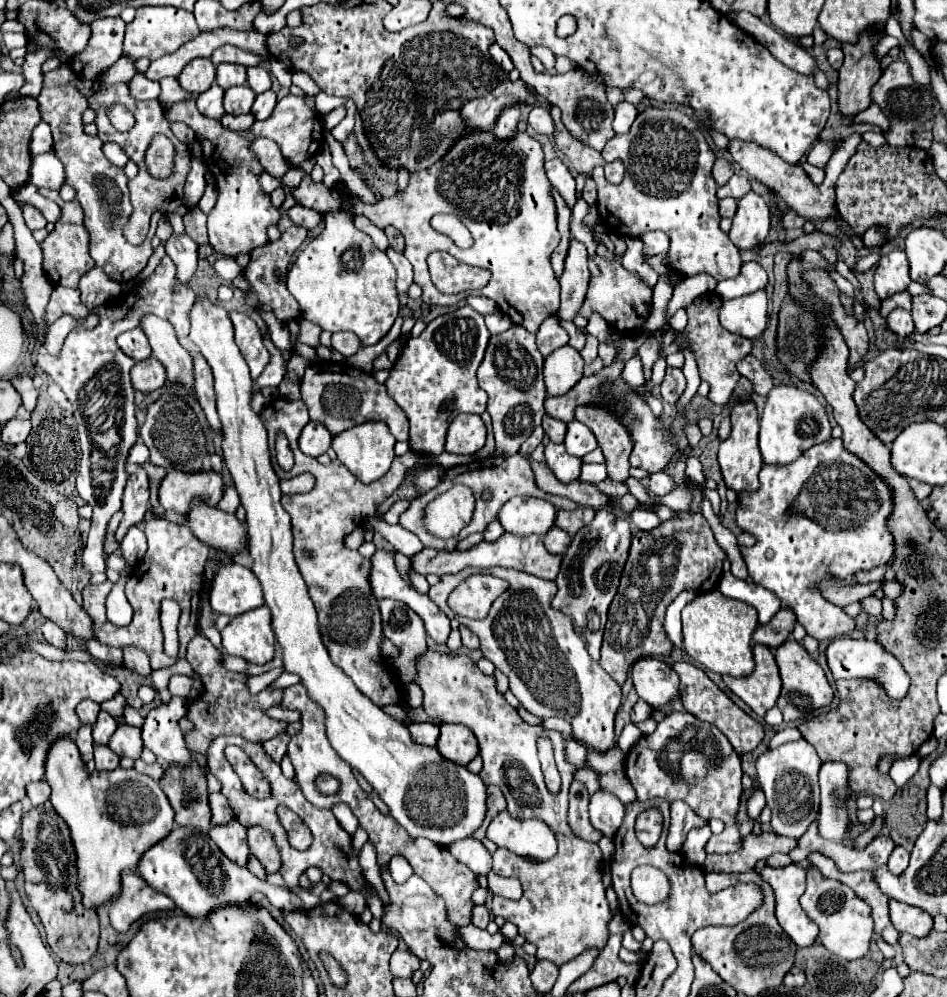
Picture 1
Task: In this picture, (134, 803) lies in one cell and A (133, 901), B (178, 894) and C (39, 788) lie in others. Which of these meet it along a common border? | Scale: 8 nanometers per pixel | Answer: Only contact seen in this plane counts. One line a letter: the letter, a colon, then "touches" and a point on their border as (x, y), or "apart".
A: touches (120, 884)
B: touches (152, 845)
C: touches (48, 786)

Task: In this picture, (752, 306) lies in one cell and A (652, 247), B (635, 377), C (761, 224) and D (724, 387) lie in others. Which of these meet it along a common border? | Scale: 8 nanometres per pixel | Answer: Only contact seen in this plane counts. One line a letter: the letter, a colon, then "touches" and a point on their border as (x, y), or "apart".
A: apart
B: apart
C: apart
D: touches (726, 328)

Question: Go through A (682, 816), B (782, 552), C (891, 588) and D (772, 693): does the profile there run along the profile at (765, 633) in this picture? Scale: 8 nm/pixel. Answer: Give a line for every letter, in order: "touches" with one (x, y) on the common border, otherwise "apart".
A: apart
B: touches (792, 610)
C: apart
D: touches (764, 646)

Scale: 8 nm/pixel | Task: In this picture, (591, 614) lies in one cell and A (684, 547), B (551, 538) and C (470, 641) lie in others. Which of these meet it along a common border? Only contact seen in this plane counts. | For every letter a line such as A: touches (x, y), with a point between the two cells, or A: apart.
A: touches (622, 572)
B: touches (568, 545)
C: apart

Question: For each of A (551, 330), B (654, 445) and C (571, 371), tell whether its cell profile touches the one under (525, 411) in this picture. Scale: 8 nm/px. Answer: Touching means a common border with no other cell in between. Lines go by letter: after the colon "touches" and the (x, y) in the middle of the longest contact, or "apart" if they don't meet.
A: touches (538, 347)
B: touches (544, 405)
C: touches (543, 377)

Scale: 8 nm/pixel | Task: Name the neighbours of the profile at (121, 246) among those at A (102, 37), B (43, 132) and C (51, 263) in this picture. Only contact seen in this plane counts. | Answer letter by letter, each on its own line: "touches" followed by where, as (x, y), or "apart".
A: touches (73, 70)
B: touches (51, 133)
C: touches (87, 231)

